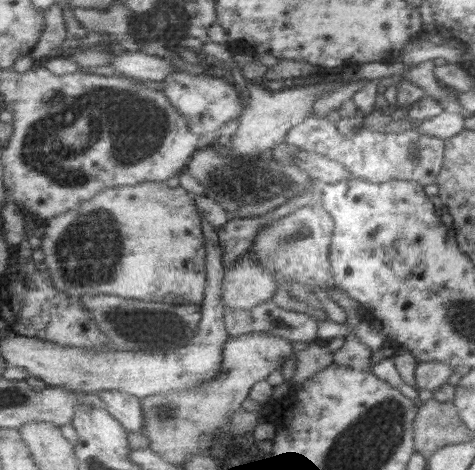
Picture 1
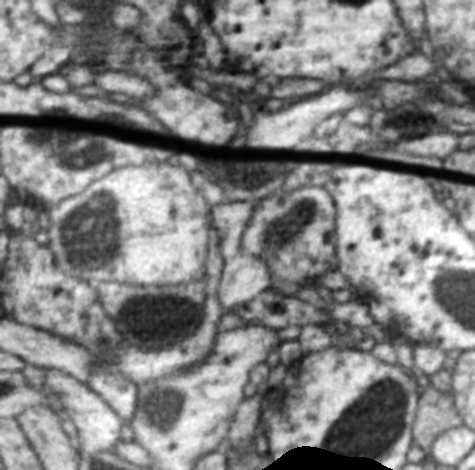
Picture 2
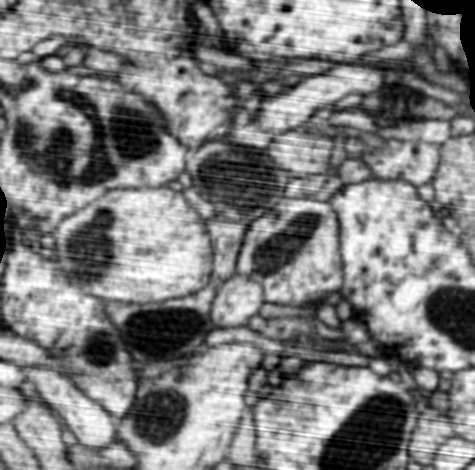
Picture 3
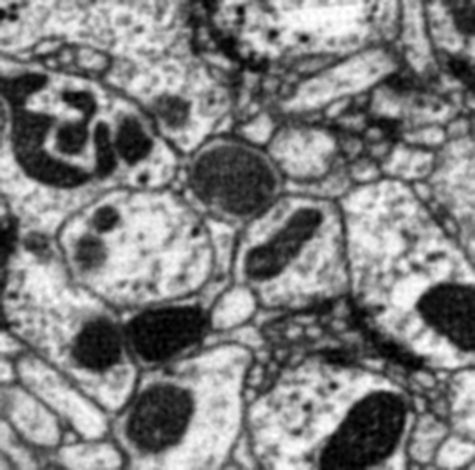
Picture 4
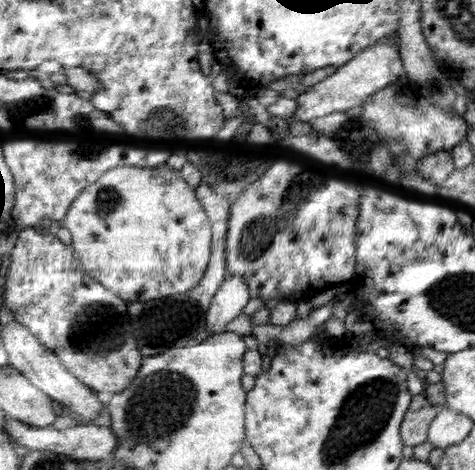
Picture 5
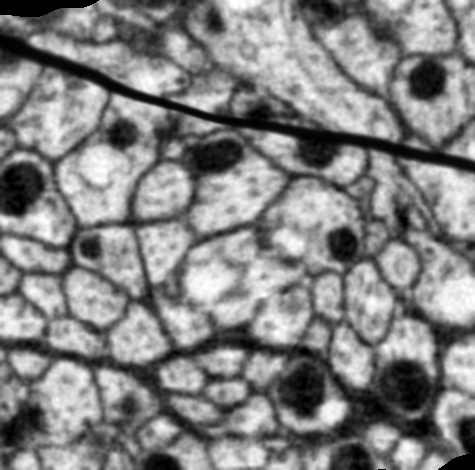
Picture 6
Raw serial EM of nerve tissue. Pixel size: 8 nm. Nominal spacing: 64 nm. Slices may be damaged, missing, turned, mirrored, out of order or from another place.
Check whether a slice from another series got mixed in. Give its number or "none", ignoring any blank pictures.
6

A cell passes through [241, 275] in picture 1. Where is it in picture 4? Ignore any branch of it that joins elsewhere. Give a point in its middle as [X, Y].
[237, 305]

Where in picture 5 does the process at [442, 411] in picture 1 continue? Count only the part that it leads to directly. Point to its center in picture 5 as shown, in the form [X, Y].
[415, 429]

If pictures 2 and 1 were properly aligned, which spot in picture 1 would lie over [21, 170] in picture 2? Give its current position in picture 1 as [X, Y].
[21, 187]

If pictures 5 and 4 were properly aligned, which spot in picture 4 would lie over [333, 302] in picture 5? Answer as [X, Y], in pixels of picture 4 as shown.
[337, 319]

